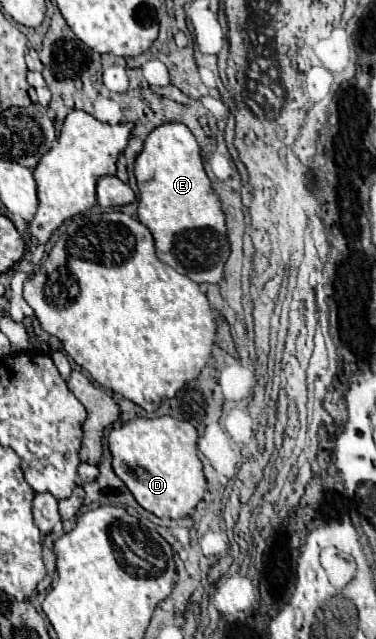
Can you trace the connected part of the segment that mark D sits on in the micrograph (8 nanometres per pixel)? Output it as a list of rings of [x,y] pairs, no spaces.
[[[172,416],[134,418],[108,434],[112,470],[144,510],[158,518],[184,518],[202,500],[206,490],[196,440],[196,428],[186,420]]]

